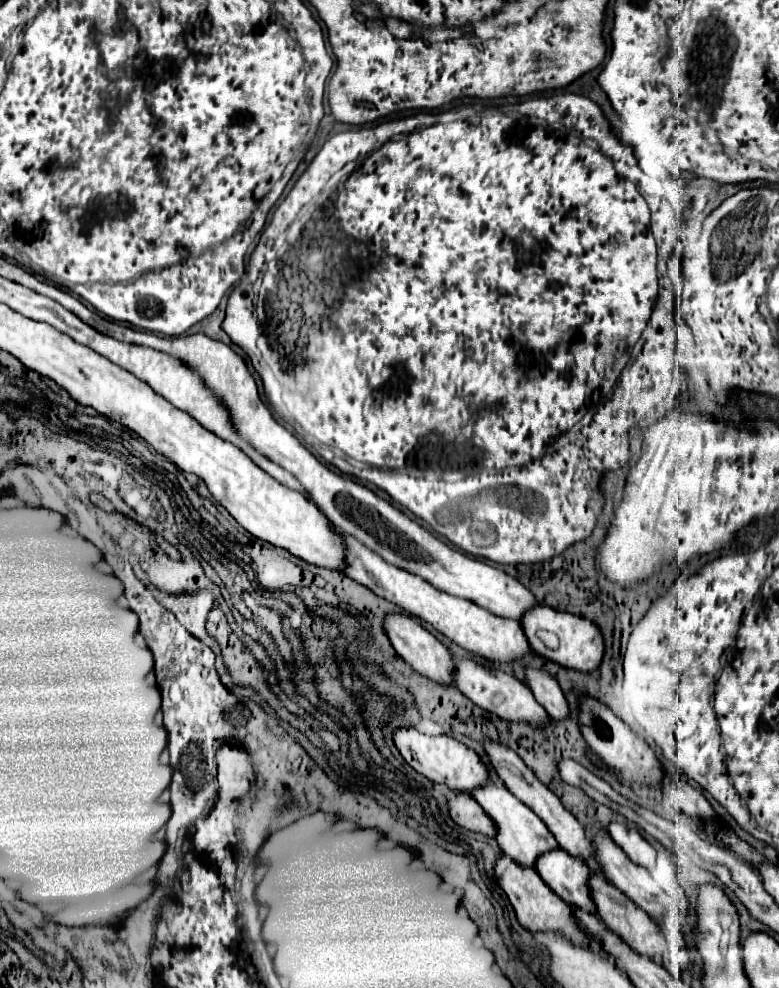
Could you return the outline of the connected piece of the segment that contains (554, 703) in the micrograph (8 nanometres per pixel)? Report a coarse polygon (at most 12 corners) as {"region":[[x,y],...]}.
{"region":[[526,667],[524,683],[554,719],[568,717],[558,681],[544,669]]}

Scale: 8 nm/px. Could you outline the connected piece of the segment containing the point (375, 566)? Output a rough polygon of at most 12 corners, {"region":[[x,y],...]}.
{"region":[[342,535],[344,575],[486,659],[530,651],[492,615]]}

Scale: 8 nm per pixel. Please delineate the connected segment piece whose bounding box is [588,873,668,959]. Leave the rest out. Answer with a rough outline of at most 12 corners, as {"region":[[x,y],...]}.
{"region":[[602,875],[588,889],[598,917],[650,959],[666,941],[646,911]]}

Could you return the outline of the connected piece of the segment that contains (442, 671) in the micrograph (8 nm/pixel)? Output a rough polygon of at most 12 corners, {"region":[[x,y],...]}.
{"region":[[406,613],[382,623],[418,673],[452,685],[452,655]]}

